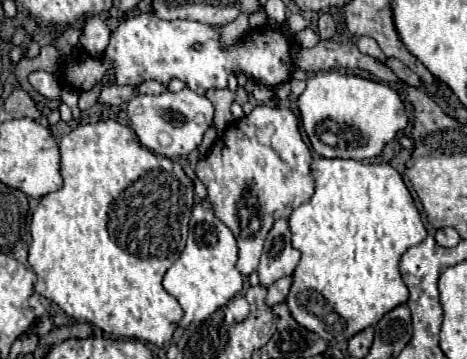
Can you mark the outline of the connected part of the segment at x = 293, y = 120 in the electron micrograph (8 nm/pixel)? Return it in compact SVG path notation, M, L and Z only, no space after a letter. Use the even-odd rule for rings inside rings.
M256 106L248 116L232 122L212 144L210 154L206 154L196 164L196 178L206 186L208 200L212 202L216 210L216 218L220 218L236 236L238 242L238 264L236 268L248 276L258 268L262 246L266 240L266 234L270 232L274 220L288 218L294 208L308 202L314 194L314 180L310 176L310 163L312 151L304 144L300 134L300 124L296 114L290 108L276 108L276 106ZM246 190L252 190L256 194L256 206L254 206L254 218L246 222L246 226L240 226L238 208L240 200Z

